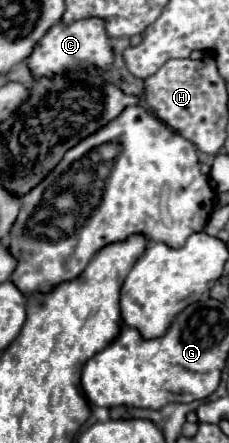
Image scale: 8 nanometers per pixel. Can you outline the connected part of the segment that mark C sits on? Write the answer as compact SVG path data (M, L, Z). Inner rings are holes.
M88 18L88 20L78 20L72 24L56 24L48 30L48 34L36 44L34 52L28 58L28 66L32 74L38 76L48 76L52 78L54 74L64 74L66 70L76 70L84 68L86 64L96 64L104 72L112 66L112 48L108 44L108 34L104 30L104 22L98 18Z

